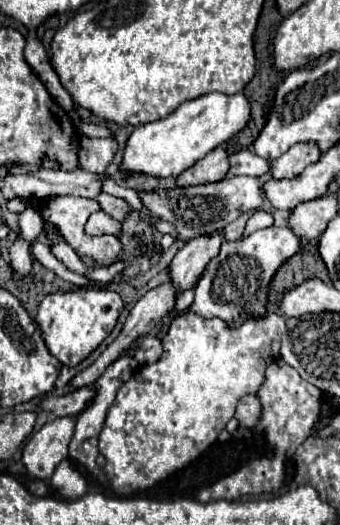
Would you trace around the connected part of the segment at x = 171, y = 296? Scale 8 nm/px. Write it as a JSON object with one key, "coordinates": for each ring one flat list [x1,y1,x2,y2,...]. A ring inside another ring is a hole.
{"coordinates":[[169,281,169,283,163,283,163,285,155,287,155,289,149,289,149,291,137,301,137,305,129,311,129,317,127,317,127,321,125,321,125,325,123,325,119,337,99,355,99,359,97,359,93,365,89,365,85,371,81,371,77,377,73,377,71,385,73,385,75,389,77,389,77,387,85,387,85,385,93,385,93,383,101,377,101,373,103,373,125,349,129,349,129,345,131,345,137,337,143,337,143,335,147,335,151,329,157,327,157,323,175,307,175,301,177,301,177,289,175,289,175,285,173,285,171,281]]}

